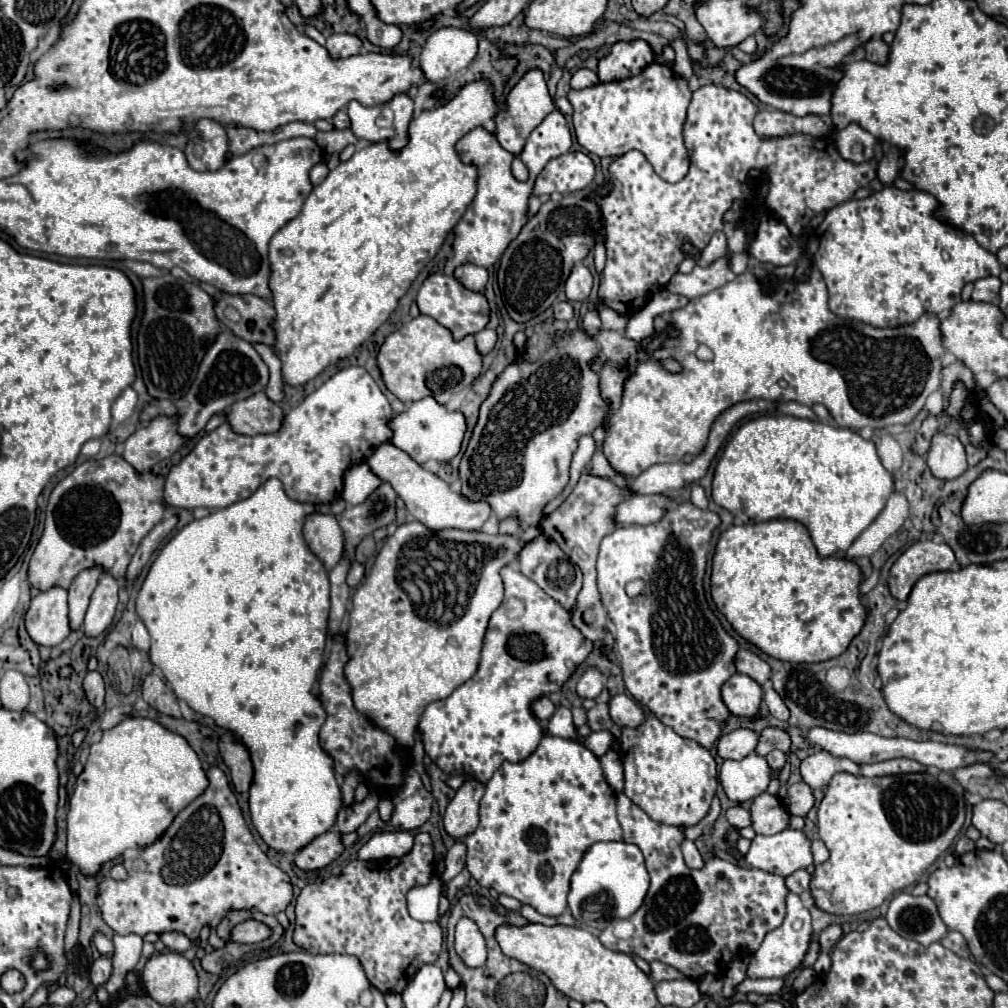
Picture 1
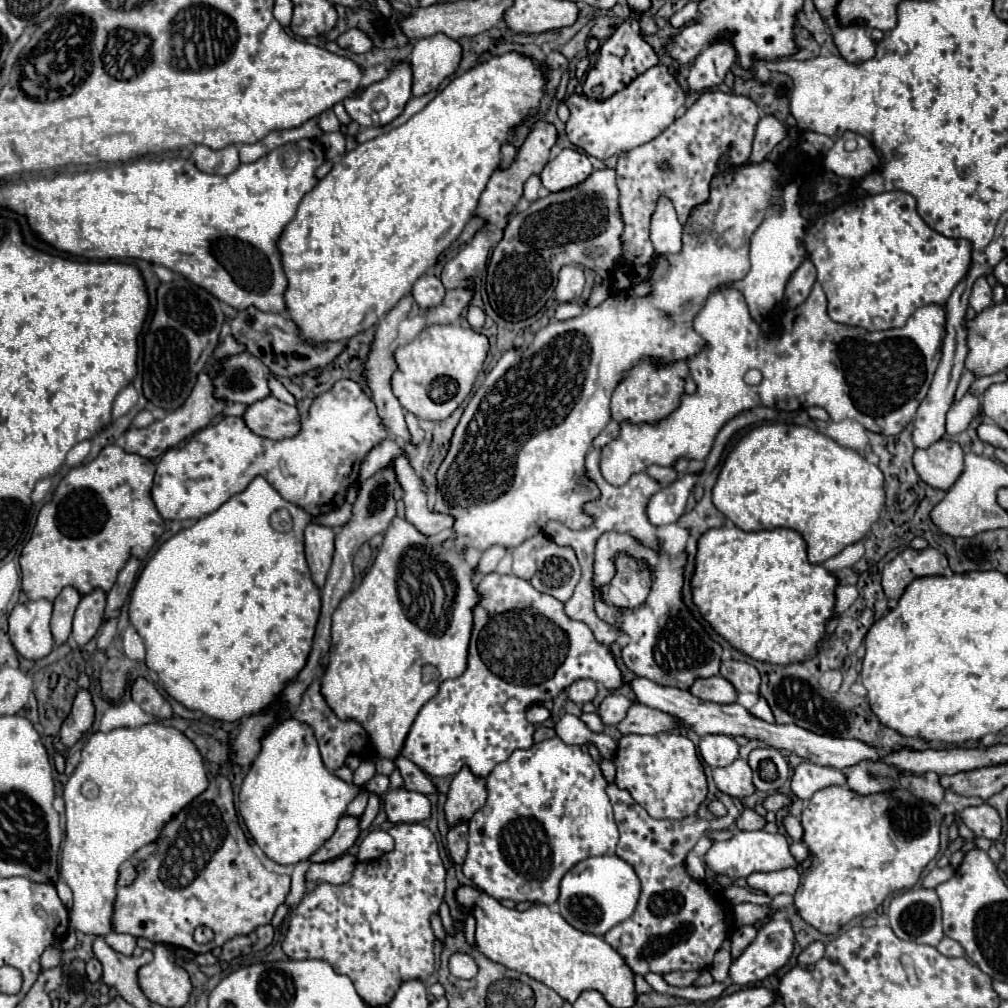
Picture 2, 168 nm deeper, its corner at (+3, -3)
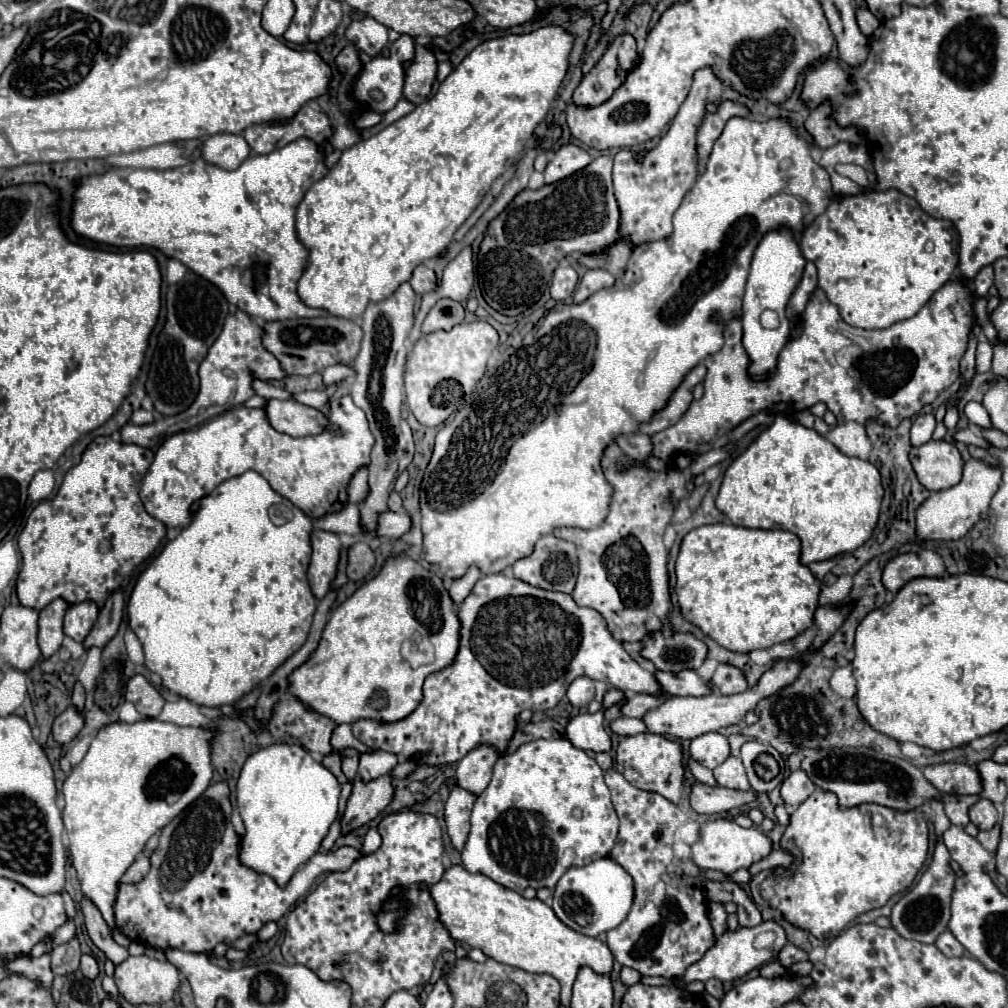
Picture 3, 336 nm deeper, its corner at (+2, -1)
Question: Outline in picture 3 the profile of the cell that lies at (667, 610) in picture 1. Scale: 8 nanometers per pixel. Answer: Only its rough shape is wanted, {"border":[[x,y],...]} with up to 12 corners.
{"border":[[688,632],[644,638],[640,656],[656,670],[704,664],[708,646]]}

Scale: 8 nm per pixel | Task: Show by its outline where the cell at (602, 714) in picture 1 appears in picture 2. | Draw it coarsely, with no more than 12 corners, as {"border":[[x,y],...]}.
{"border":[[609,694],[597,712],[605,724],[625,718],[633,700]]}

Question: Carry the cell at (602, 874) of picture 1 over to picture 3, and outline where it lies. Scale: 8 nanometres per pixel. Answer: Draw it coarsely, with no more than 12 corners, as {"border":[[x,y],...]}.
{"border":[[612,858],[574,866],[552,910],[586,936],[616,928],[634,902]]}

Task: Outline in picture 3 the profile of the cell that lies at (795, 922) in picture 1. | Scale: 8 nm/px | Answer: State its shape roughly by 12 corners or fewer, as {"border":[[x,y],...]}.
{"border":[[710,904],[716,944],[686,968],[684,982],[734,982],[788,944],[784,928],[762,922],[726,928],[722,904]]}

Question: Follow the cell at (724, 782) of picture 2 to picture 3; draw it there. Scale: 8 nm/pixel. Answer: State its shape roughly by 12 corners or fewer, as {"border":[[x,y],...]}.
{"border":[[730,756],[714,778],[732,790],[750,790],[740,758]]}

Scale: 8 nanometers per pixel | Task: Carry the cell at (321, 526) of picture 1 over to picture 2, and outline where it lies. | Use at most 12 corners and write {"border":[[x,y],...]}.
{"border":[[311,522],[305,528],[305,554],[311,578],[323,588],[333,560],[335,534]]}

